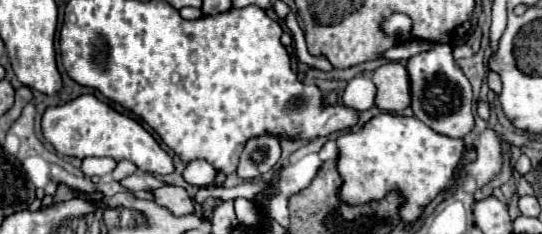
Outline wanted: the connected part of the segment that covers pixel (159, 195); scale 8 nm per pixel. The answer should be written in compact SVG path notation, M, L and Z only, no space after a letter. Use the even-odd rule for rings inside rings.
M161 186L155 190L149 190L155 198L155 204L167 208L171 214L181 216L181 214L191 214L193 212L193 200L185 192L185 188L179 186Z

